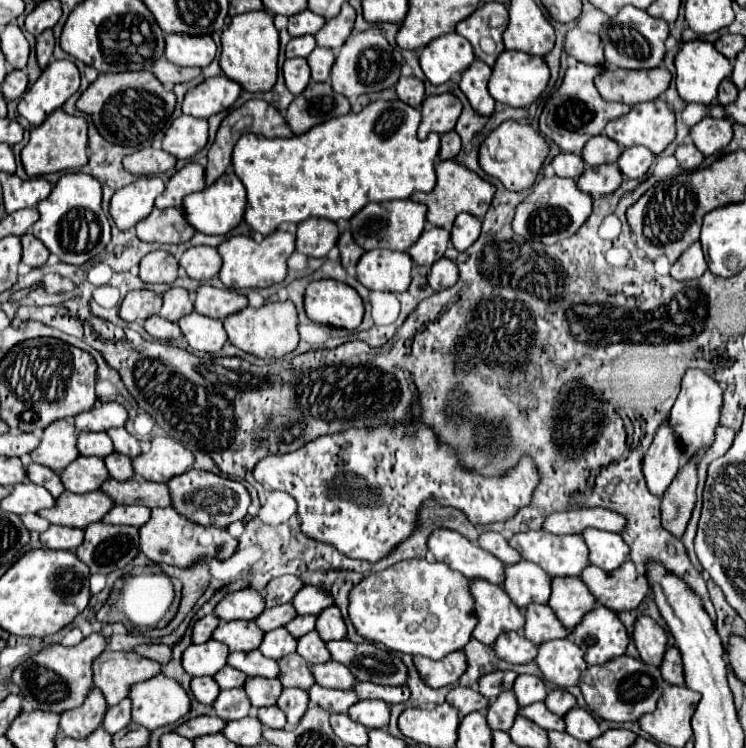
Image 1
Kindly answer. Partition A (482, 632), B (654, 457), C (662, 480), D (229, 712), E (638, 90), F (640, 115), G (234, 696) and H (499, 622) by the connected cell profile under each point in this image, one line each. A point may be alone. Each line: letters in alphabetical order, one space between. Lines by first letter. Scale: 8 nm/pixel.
A H
B C
D G
E
F

